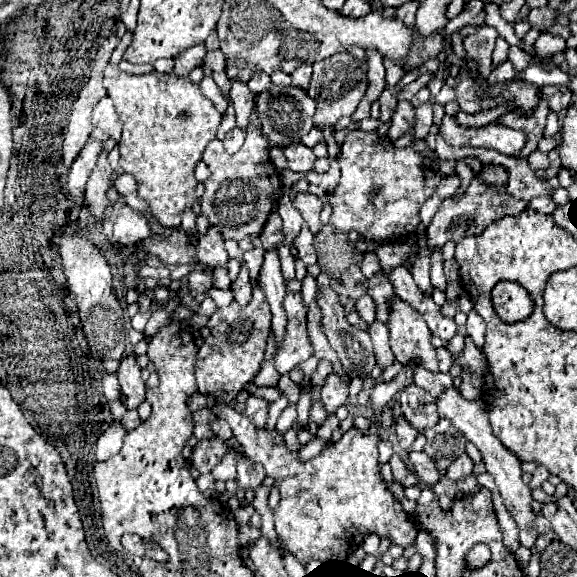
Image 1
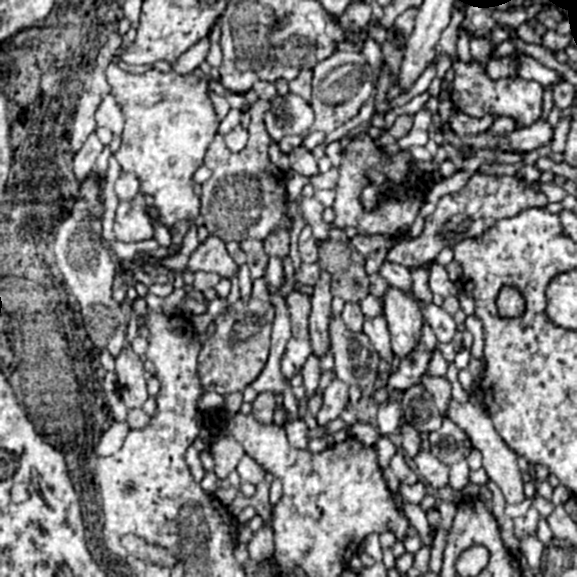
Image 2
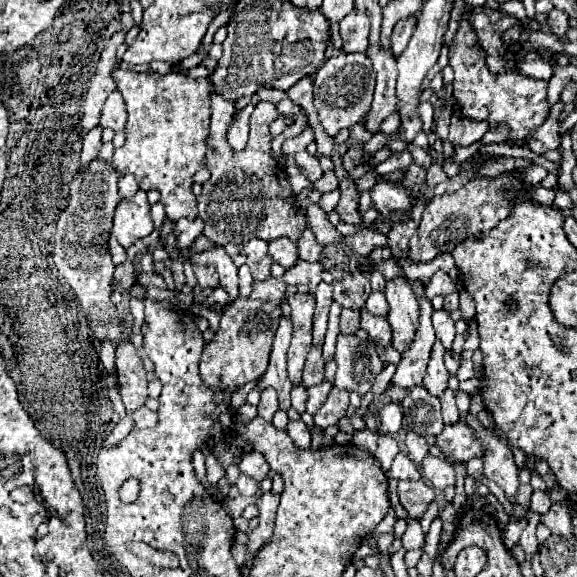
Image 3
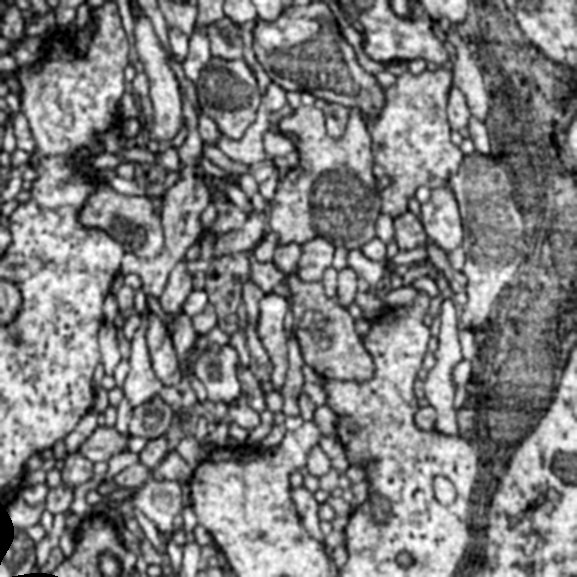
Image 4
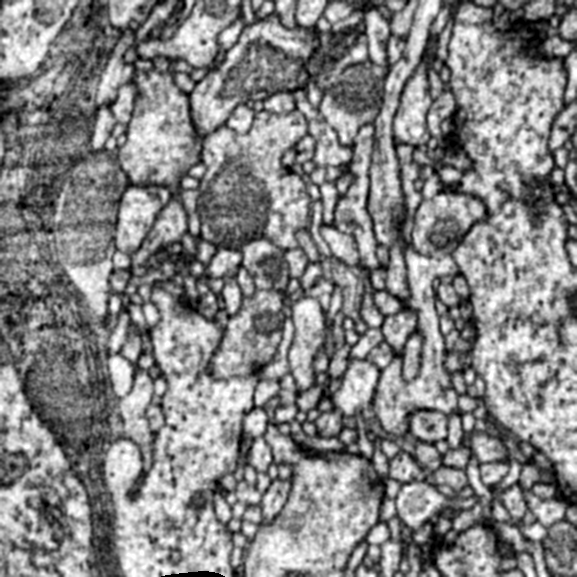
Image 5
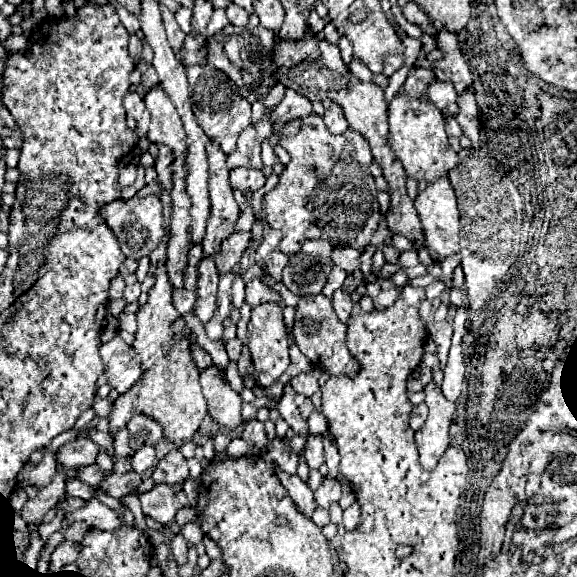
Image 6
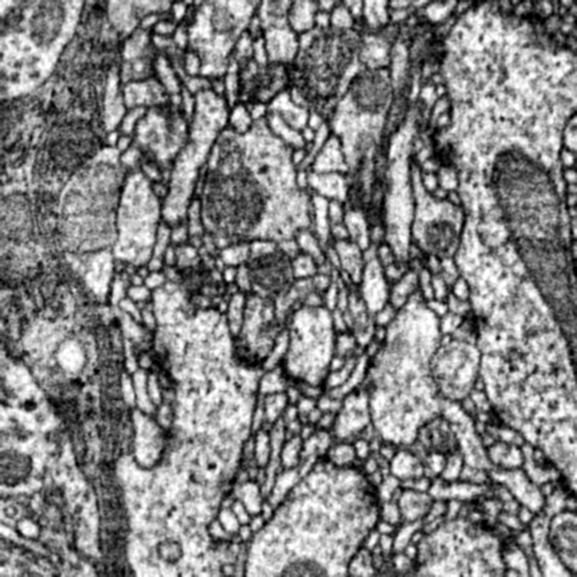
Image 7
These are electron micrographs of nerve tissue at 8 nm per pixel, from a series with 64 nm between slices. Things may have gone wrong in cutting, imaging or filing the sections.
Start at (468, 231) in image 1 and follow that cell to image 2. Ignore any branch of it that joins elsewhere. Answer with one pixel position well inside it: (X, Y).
(488, 198)

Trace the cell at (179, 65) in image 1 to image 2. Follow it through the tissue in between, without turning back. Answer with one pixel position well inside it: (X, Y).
(186, 64)

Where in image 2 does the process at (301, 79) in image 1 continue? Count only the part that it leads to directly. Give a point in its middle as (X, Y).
(302, 85)

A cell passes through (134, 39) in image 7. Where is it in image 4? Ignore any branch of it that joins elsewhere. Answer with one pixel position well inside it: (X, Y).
(467, 78)

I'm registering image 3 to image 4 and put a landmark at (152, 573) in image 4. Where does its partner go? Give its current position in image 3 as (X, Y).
(424, 573)

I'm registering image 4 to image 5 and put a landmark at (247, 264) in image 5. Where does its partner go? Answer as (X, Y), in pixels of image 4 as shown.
(329, 264)

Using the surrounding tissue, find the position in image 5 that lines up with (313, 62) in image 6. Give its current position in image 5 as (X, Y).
(263, 62)

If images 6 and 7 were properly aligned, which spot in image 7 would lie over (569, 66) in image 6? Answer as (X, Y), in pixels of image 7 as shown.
(7, 66)

